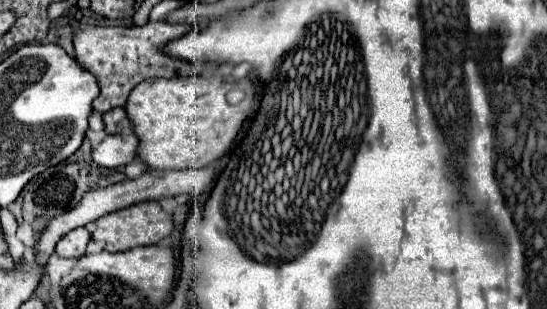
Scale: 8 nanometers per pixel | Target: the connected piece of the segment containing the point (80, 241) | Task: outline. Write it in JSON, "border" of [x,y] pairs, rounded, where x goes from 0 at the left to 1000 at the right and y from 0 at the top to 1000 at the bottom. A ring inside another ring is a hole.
{"border":[[[141,735],[126,748],[119,767],[112,767],[101,812],[108,832],[148,832],[163,780],[166,780],[166,754],[155,735]]]}

